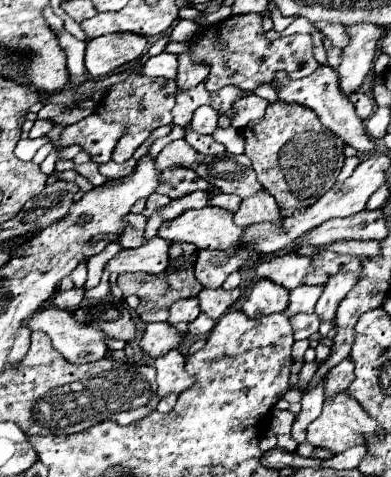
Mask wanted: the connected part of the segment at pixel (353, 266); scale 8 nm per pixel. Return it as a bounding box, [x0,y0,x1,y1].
[305,253,363,285]

